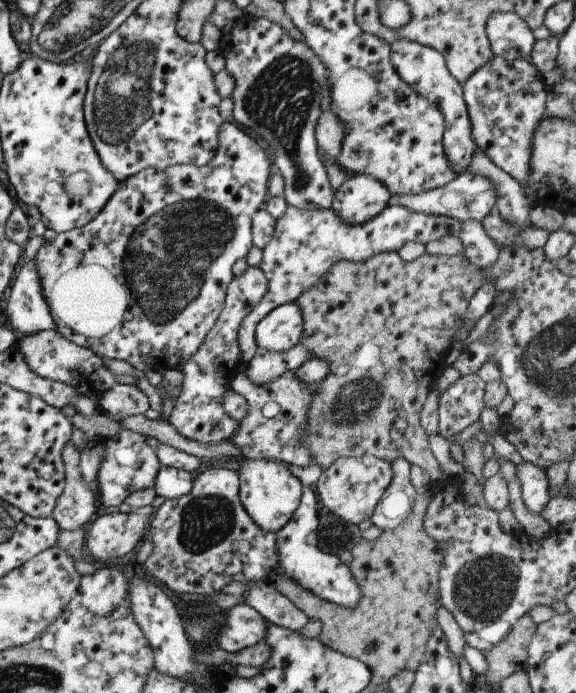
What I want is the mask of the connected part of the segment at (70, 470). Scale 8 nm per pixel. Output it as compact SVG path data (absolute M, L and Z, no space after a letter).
M70 440L63 446L61 458L64 466L64 487L50 517L60 530L75 530L87 524L91 516L94 516L95 496L81 478L80 452Z

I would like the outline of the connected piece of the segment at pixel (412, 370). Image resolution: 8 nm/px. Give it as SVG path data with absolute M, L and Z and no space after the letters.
M385 251L370 256L364 263L356 263L350 260L338 260L334 262L327 273L320 276L306 291L294 300L300 308L302 316L302 331L299 344L303 345L311 357L323 359L329 367L328 373L323 380L320 380L315 392L312 394L310 405L306 412L306 427L300 434L300 444L307 449L312 463L326 469L336 458L352 457L361 454L361 448L365 446L365 452L373 448L373 454L381 454L381 458L389 463L396 457L403 457L409 465L415 465L430 474L431 482L441 478L440 464L434 459L431 450L428 448L428 434L420 425L420 410L424 405L427 393L431 385L436 381L441 370L446 366L446 355L454 343L454 337L458 329L464 324L464 317L468 307L469 299L485 286L488 280L482 273L480 267L475 266L463 254L453 256L421 254L411 262L403 261L395 251Z

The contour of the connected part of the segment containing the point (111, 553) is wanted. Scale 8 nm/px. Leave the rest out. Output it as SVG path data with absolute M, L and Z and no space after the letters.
M145 505L129 513L95 516L89 524L87 540L84 542L90 552L89 556L97 560L111 560L131 552L145 535L153 512L150 505Z

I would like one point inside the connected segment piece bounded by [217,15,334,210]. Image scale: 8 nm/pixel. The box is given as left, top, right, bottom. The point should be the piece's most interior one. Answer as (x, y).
(276, 80)

